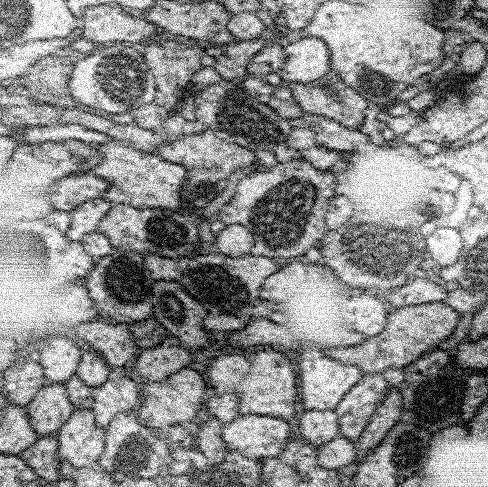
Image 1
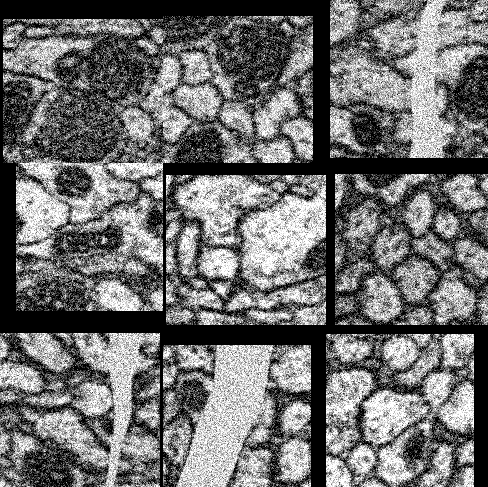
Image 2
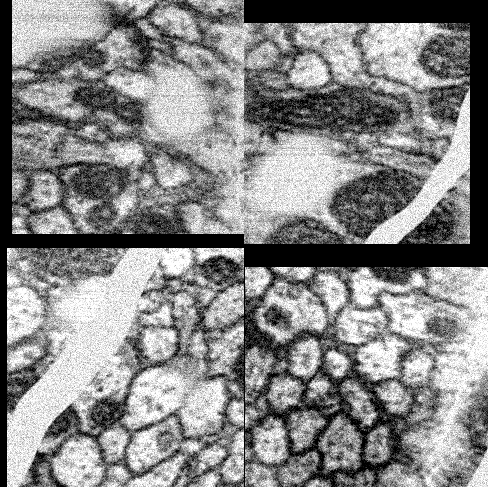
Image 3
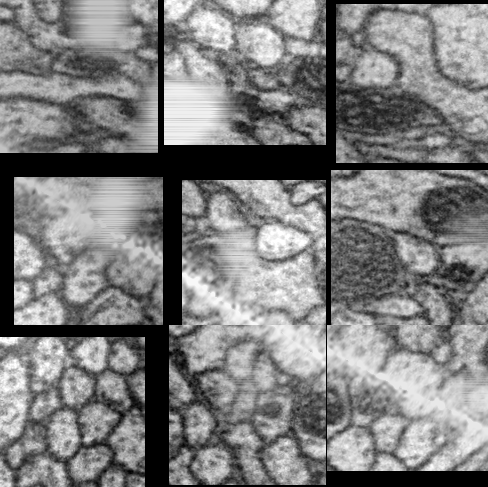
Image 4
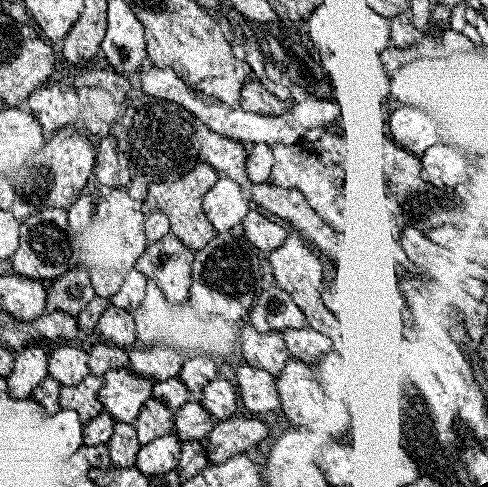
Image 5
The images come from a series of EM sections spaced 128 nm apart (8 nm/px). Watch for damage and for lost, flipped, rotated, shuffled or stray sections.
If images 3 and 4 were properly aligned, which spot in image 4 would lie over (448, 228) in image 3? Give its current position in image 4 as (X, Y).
(484, 216)

